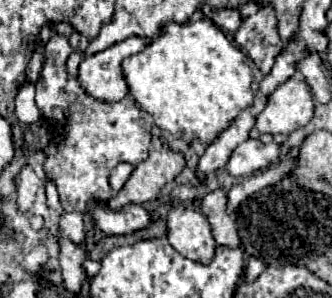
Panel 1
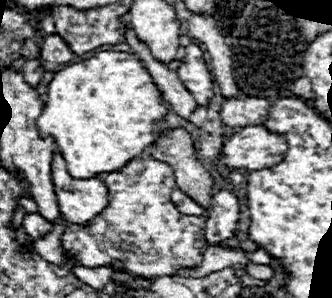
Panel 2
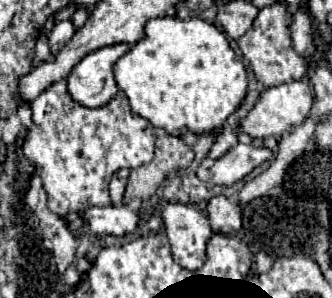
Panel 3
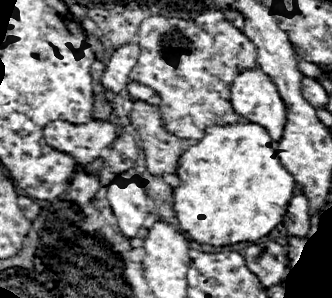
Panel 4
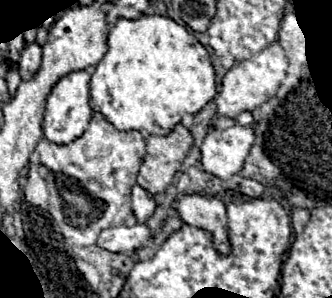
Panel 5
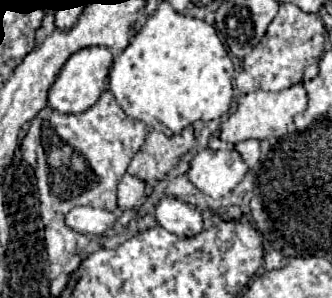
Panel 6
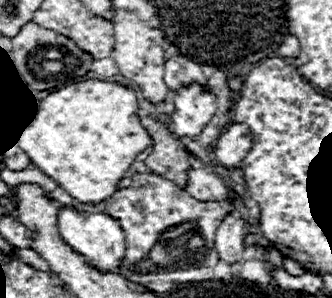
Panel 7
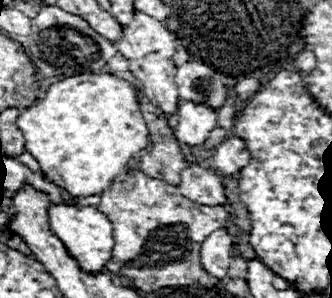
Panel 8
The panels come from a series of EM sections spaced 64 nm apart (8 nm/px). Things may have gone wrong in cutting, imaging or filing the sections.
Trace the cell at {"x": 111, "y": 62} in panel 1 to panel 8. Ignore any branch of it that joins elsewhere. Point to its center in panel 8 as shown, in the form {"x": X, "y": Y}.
{"x": 88, "y": 234}

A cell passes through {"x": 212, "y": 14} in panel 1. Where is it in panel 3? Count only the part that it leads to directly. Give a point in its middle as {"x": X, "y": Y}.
{"x": 236, "y": 16}

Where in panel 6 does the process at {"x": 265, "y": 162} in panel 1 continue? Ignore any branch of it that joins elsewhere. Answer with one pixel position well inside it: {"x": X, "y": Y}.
{"x": 215, "y": 173}

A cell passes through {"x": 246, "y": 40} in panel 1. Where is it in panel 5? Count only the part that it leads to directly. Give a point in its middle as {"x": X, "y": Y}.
{"x": 252, "y": 5}

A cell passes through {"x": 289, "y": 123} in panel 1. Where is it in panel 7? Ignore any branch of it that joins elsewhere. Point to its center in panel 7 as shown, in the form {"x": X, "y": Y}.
{"x": 138, "y": 49}

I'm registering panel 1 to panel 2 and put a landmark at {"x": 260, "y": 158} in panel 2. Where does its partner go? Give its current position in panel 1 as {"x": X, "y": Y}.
{"x": 180, "y": 242}

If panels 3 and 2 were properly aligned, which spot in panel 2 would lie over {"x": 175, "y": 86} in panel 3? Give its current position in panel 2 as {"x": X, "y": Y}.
{"x": 107, "y": 125}

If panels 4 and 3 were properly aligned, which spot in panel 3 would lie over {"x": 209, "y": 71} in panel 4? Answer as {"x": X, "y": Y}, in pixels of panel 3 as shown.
{"x": 78, "y": 135}

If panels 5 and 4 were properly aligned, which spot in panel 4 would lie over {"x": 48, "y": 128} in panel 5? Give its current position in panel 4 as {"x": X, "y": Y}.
{"x": 256, "y": 70}

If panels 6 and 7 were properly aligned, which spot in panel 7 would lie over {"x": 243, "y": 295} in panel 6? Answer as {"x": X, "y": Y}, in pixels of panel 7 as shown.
{"x": 318, "y": 85}

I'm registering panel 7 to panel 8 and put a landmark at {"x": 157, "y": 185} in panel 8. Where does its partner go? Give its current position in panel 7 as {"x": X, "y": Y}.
{"x": 162, "y": 186}

